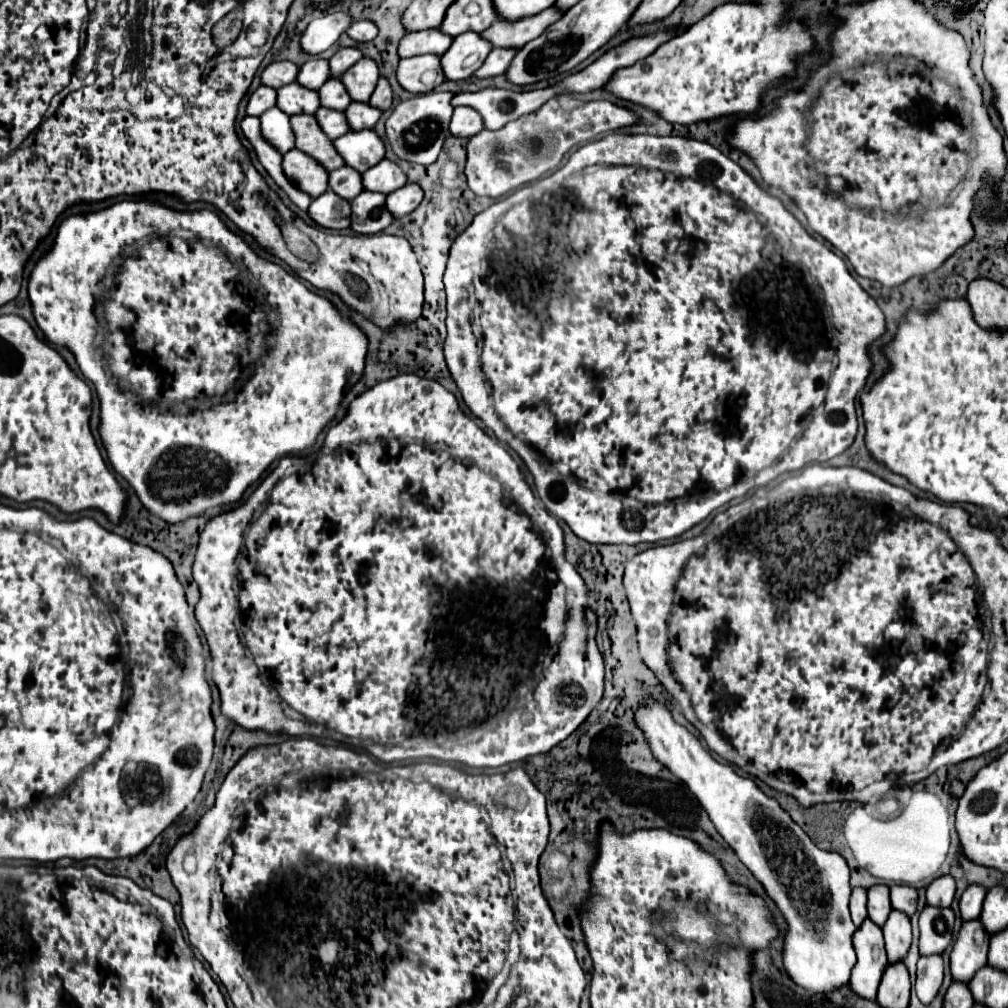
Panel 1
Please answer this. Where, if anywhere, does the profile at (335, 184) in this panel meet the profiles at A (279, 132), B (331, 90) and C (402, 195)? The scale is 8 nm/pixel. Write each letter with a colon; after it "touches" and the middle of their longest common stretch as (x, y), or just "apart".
A: apart
B: apart
C: apart

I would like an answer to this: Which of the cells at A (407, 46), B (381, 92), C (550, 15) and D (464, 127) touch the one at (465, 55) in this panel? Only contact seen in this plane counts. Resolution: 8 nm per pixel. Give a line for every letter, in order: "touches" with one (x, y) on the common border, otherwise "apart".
A: touches (447, 48)
B: apart
C: touches (484, 41)
D: apart

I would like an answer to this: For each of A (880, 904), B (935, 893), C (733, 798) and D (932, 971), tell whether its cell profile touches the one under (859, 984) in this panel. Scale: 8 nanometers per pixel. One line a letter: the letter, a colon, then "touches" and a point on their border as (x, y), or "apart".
A: touches (873, 922)
B: apart
C: touches (855, 955)
D: apart

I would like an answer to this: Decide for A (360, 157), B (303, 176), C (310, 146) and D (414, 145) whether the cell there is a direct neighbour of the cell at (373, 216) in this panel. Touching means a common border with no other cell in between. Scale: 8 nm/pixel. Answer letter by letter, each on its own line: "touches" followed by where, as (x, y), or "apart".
A: apart
B: apart
C: apart
D: apart

